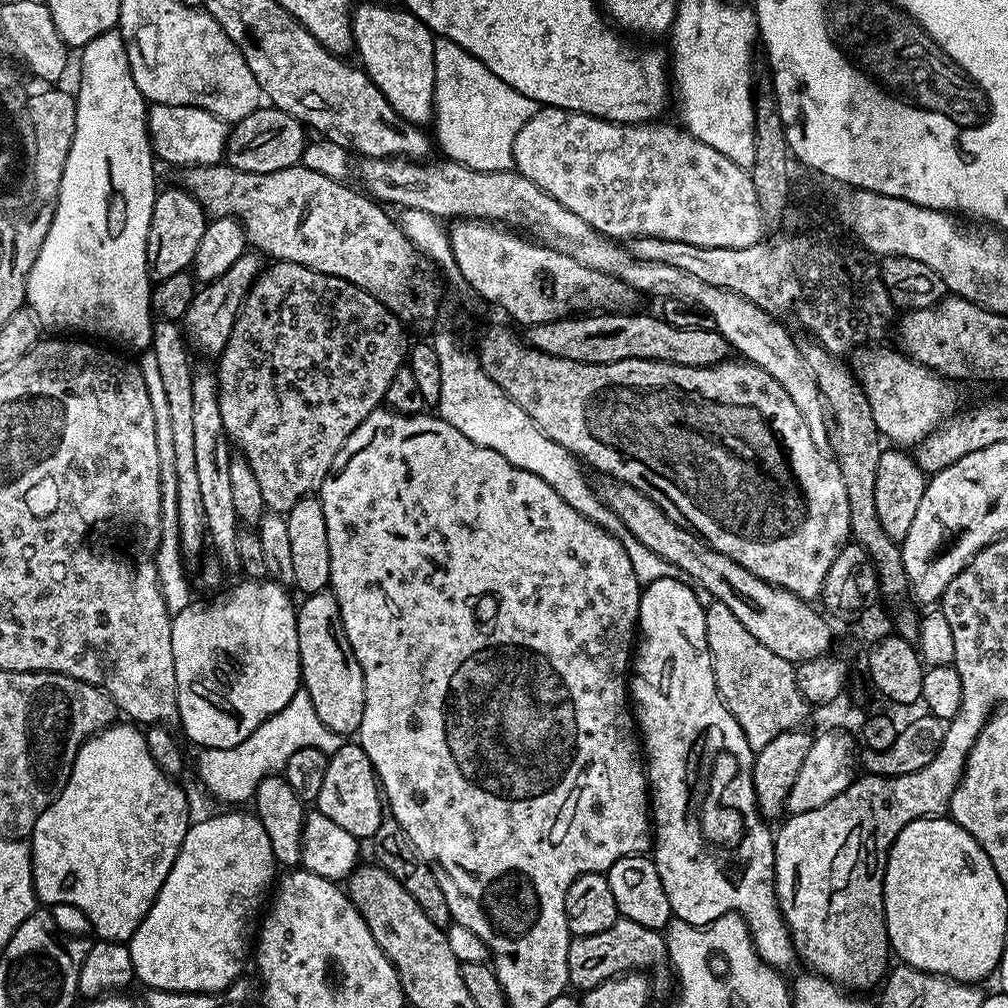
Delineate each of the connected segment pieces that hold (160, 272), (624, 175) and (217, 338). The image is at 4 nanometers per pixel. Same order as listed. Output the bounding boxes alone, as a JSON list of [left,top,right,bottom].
[[148,187,206,282],[512,107,766,248],[183,251,262,354]]

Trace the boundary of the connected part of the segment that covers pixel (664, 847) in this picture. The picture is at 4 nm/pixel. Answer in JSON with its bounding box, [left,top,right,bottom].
[630,576,797,970]

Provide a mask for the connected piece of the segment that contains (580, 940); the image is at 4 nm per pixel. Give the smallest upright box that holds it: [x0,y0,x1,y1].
[568,918,666,990]

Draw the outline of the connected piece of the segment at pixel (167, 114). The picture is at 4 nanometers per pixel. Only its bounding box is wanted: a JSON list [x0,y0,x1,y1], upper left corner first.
[147,104,226,166]

